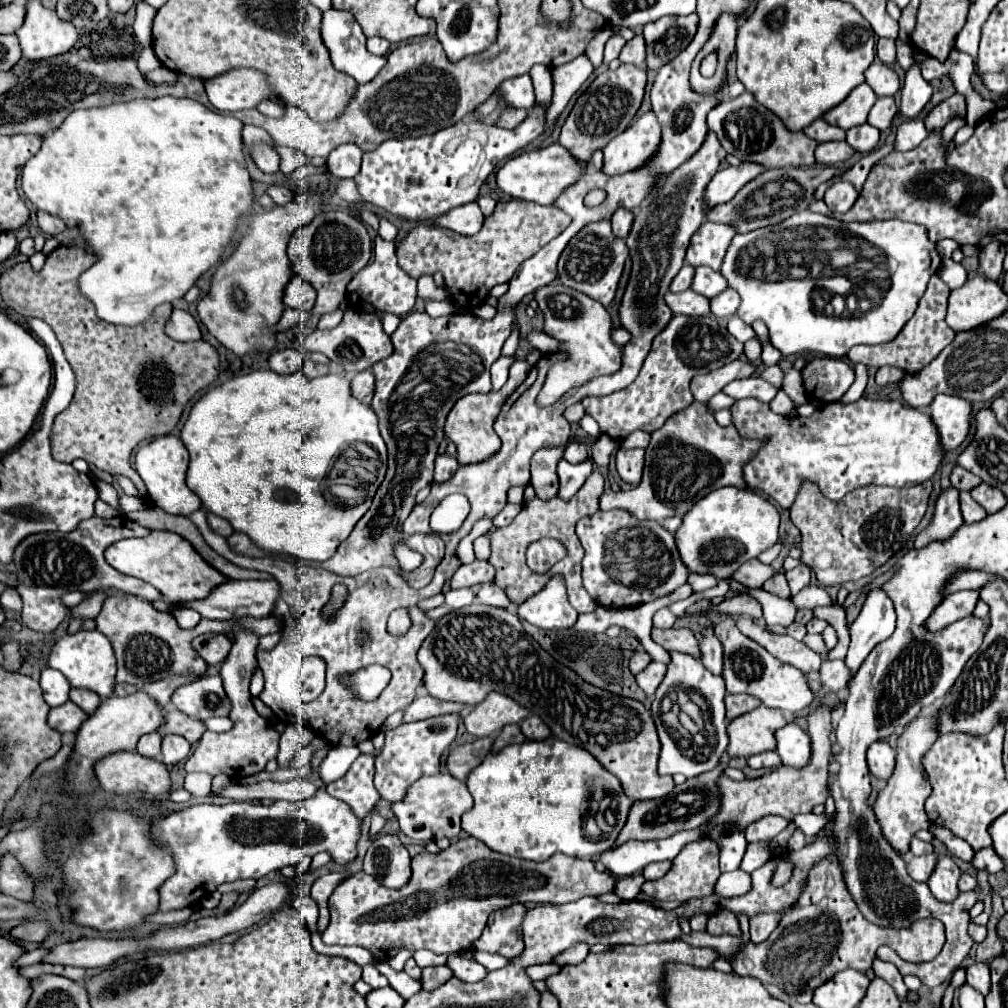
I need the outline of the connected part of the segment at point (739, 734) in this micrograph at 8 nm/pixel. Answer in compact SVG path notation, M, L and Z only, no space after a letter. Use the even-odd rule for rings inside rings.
M759 705L757 709L729 721L727 753L731 757L751 757L761 751L775 751L775 731L785 727L787 723L787 717L779 709Z

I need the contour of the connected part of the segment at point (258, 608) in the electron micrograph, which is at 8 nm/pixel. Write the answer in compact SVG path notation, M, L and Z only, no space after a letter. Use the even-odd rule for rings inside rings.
M271 579L271 581L229 581L229 583L223 583L217 589L213 589L213 593L209 593L209 597L205 597L205 601L189 601L189 605L185 605L185 603L171 605L169 611L175 611L177 607L191 607L207 619L221 619L221 621L245 617L245 615L267 617L267 615L271 615L277 599L279 599L279 583L275 579Z

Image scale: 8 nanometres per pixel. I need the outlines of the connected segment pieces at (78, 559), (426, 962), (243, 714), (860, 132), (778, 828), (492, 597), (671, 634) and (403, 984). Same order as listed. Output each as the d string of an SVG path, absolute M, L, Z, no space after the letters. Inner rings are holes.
M91 517L89 521L81 521L81 525L69 533L35 533L25 537L25 541L21 541L21 545L17 545L17 551L13 553L17 591L23 599L23 625L39 633L53 633L67 617L67 607L61 597L71 591L95 593L101 589L117 589L121 593L143 597L145 601L161 599L161 593L157 593L153 585L119 573L117 569L107 565L103 557L107 545L127 537L147 537L149 533L151 529L133 523L127 517L113 517L109 521Z
M421 949L421 951L413 953L413 959L421 969L425 969L425 967L433 967L433 965L443 965L447 961L447 955L437 955L433 951Z
M235 631L235 643L233 649L227 657L227 661L221 665L221 679L223 679L223 689L231 701L231 713L229 719L233 721L231 731L227 733L213 733L213 731L205 731L203 737L199 739L193 755L185 761L185 771L193 773L193 771L203 771L209 775L227 775L229 779L237 781L241 777L259 773L265 769L267 761L277 757L277 741L279 741L279 733L275 727L271 727L269 721L265 721L251 705L251 693L249 693L249 679L251 673L257 665L255 661L255 651L257 651L257 643L259 639L247 631Z
M869 123L847 131L847 143L859 153L875 151L879 147L879 141L881 141L881 131L871 127Z
M769 815L769 817L761 817L757 821L753 821L753 825L747 825L745 829L745 837L749 843L753 841L765 841L765 839L773 839L775 835L779 835L789 821L785 821L783 817L777 815Z
M493 582L482 584L477 593L477 602L503 608L508 607L511 603L505 592Z
M653 629L651 639L667 651L693 653L693 657L701 659L701 649L697 645L697 635L693 629Z
M377 961L377 969L389 979L389 985L393 987L393 989L397 989L397 993L401 993L405 999L409 999L409 997L413 997L415 993L419 993L421 991L421 981L415 981L415 979L411 979L407 973L397 973L397 971L393 971L391 967L389 967L389 963L385 963L385 961Z

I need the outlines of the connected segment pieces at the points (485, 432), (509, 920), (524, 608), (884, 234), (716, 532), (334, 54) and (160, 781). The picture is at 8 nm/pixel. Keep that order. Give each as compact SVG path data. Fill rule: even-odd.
M521 359L521 361L515 361L511 371L509 371L509 381L501 387L501 391L491 391L491 393L469 393L465 397L461 397L453 409L449 411L447 415L447 423L445 423L445 435L457 445L457 459L459 459L459 465L467 465L467 463L477 463L477 461L483 461L487 459L489 455L493 455L499 447L501 447L501 441L499 437L495 435L493 431L493 423L501 411L501 405L505 403L505 397L509 397L527 377L531 365Z
M523 905L497 909L493 913L493 919L489 919L489 925L485 927L485 933L473 943L473 947L477 951L497 953L507 959L521 955L523 953L523 939L521 939L523 913L525 913Z
M551 577L541 593L519 605L517 615L545 631L571 629L577 623L577 611L569 605L561 577Z
M803 211L803 213L795 213L791 219L779 223L775 229L783 229L783 227L799 227L799 225L849 225L849 231L853 235L863 237L865 241L883 241L883 249L885 249L885 257L887 257L887 265L889 265L889 289L883 293L883 301L869 309L867 313L863 313L859 319L857 317L825 317L825 303L823 305L815 305L815 299L825 297L825 293L831 295L849 295L851 291L851 281L843 275L835 275L835 277L821 277L821 279L785 279L785 281L759 281L753 277L737 277L737 279L727 279L729 287L733 287L739 295L741 295L741 305L737 315L747 323L755 323L757 319L763 321L769 329L769 337L771 343L783 353L783 355L793 355L793 353L819 353L825 357L845 357L845 353L855 347L855 345L877 345L877 343L889 343L893 341L893 337L897 337L897 333L905 327L905 323L913 317L919 297L923 295L931 275L935 275L941 267L939 261L939 253L935 249L935 243L929 241L925 227L917 225L917 223L905 223L905 221L871 221L871 223L843 223L837 219L831 219L827 215L819 215L813 211Z
M721 487L697 501L683 517L683 525L675 535L677 549L689 571L711 573L715 577L731 577L737 567L773 547L777 539L777 509L759 493L737 487Z
M329 9L323 13L323 27L321 27L321 37L323 37L323 43L325 47L329 49L331 53L331 61L333 61L333 67L351 75L357 83L367 83L371 81L379 71L381 67L385 65L385 57L377 57L373 53L367 51L365 47L365 35L359 27L359 23L353 19L351 13L343 13L343 11L337 11L337 9Z
M129 751L113 753L105 757L105 761L97 761L95 773L97 773L101 787L113 795L129 797L133 793L143 793L151 797L167 797L171 793L171 779L169 779L167 767L157 759L145 759L139 753L129 753Z

